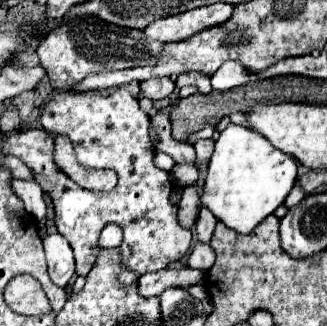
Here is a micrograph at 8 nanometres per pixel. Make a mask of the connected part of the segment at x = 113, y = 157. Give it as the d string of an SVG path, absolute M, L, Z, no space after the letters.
M118 87L110 95L98 91L54 93L45 104L40 120L42 127L52 135L64 133L70 137L81 164L114 169L118 173L118 185L112 191L92 193L68 179L68 175L54 165L54 159L20 159L28 165L38 185L50 195L58 233L70 243L80 277L86 277L94 267L100 253L98 237L108 223L122 227L122 263L138 275L160 271L188 253L192 231L178 223L178 207L176 201L172 201L174 185L168 181L168 171L158 169L152 161L154 147L148 137L150 119L126 87Z

